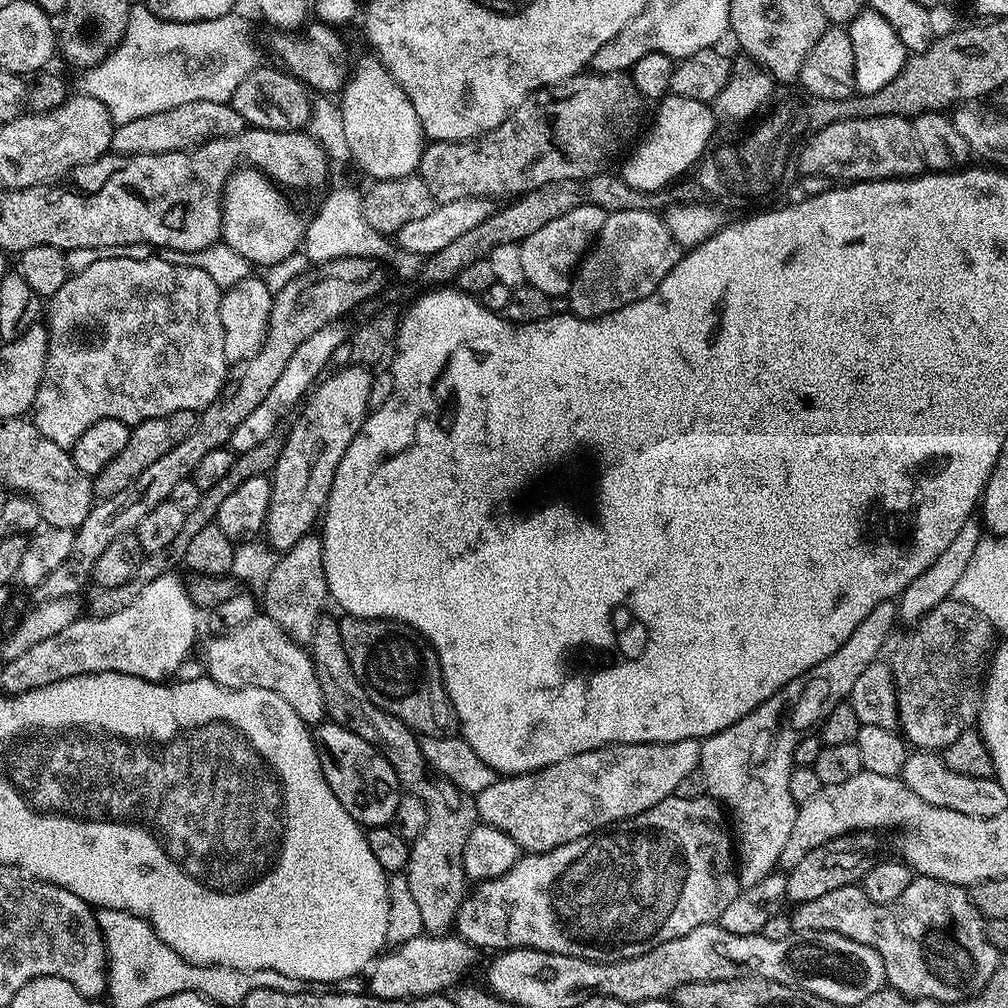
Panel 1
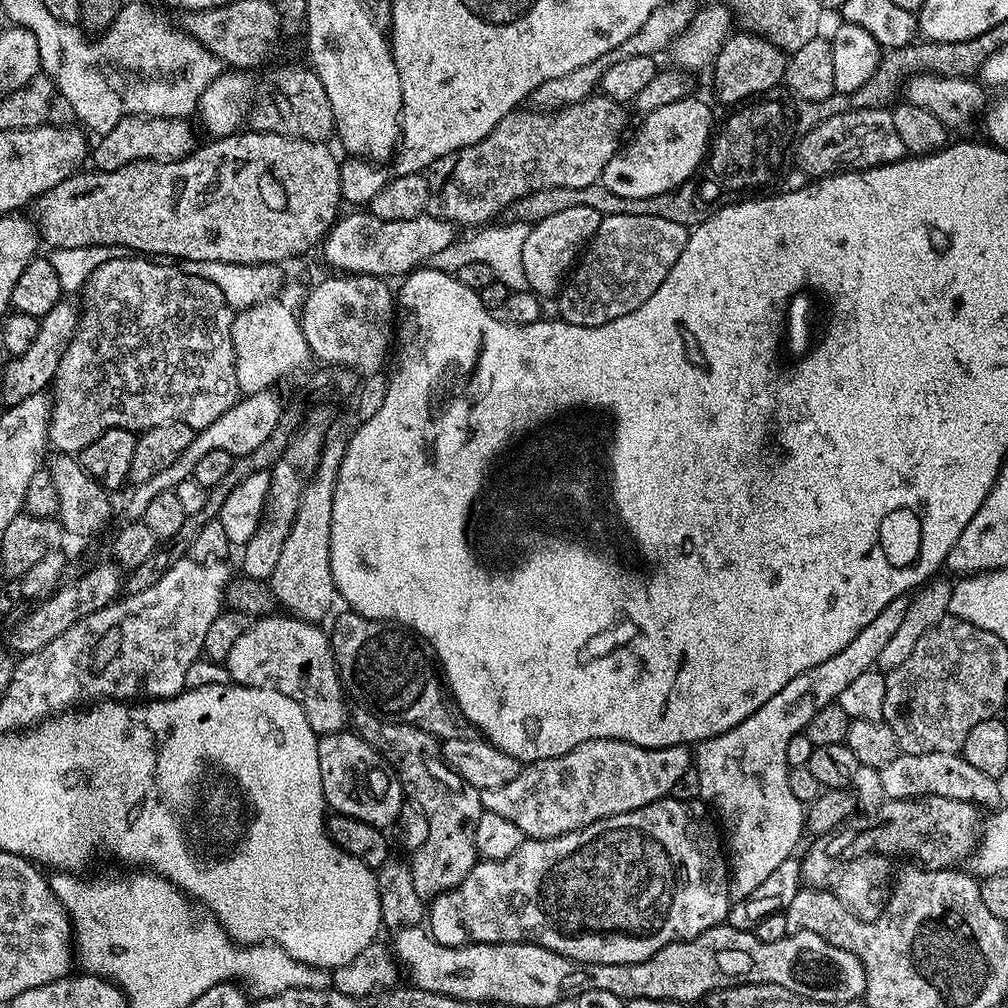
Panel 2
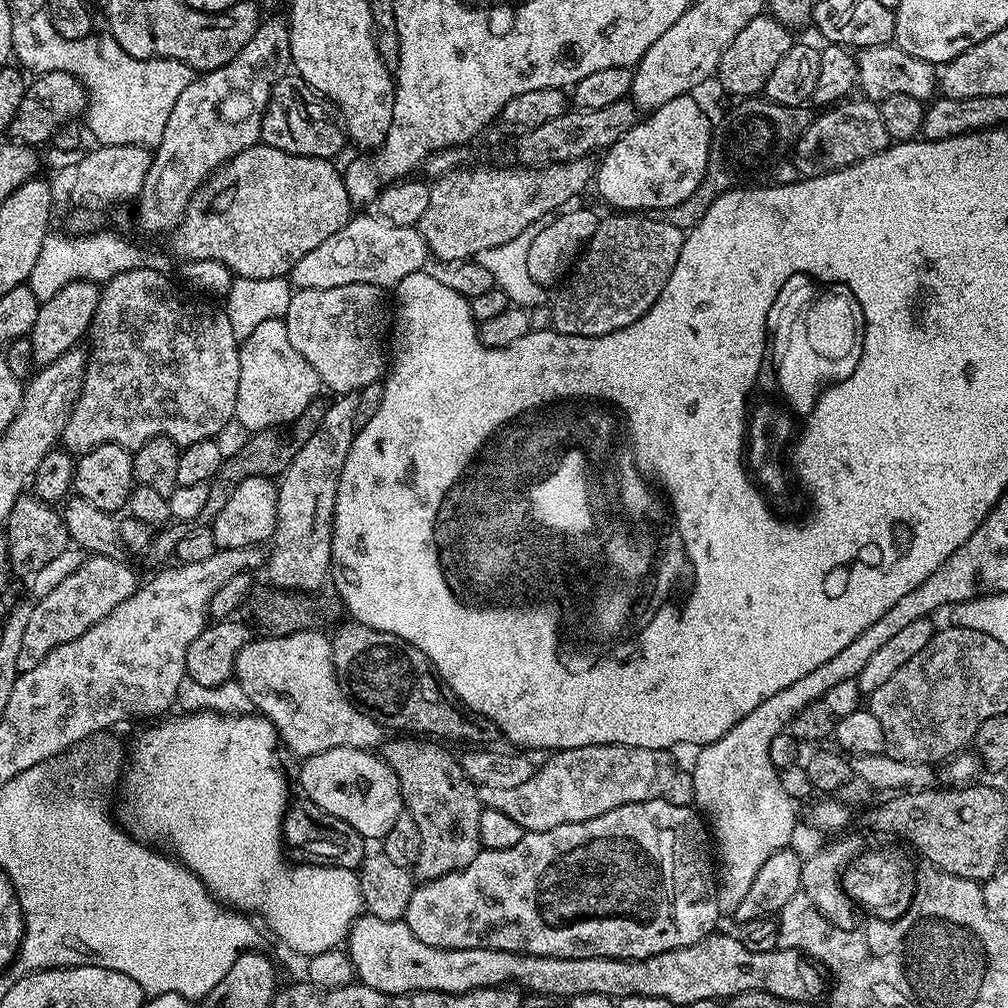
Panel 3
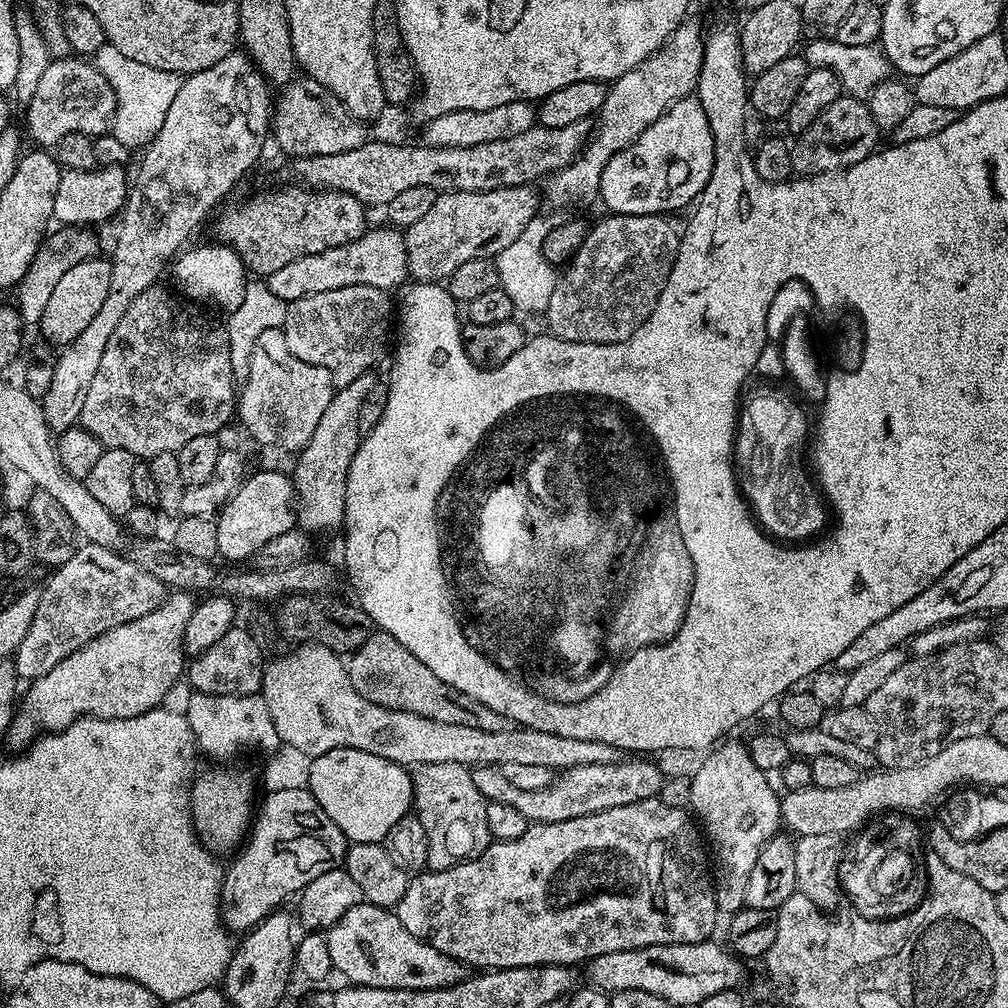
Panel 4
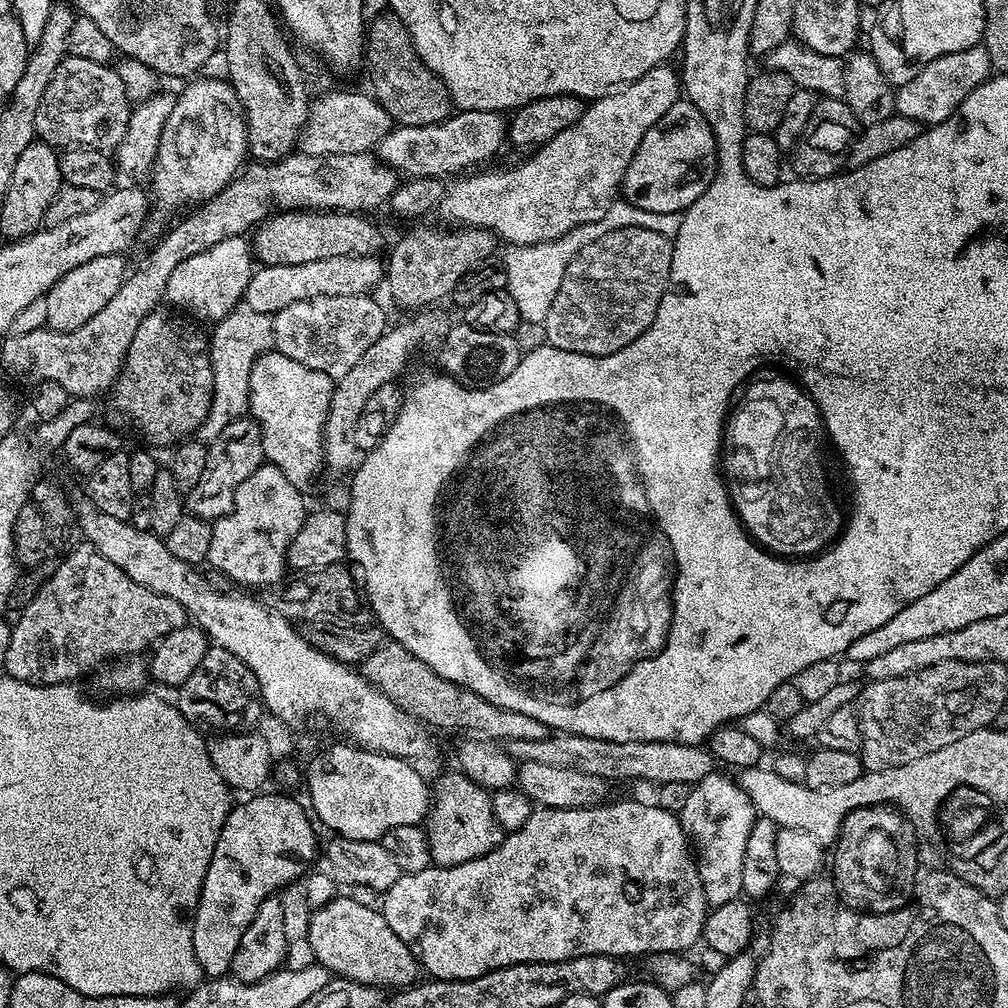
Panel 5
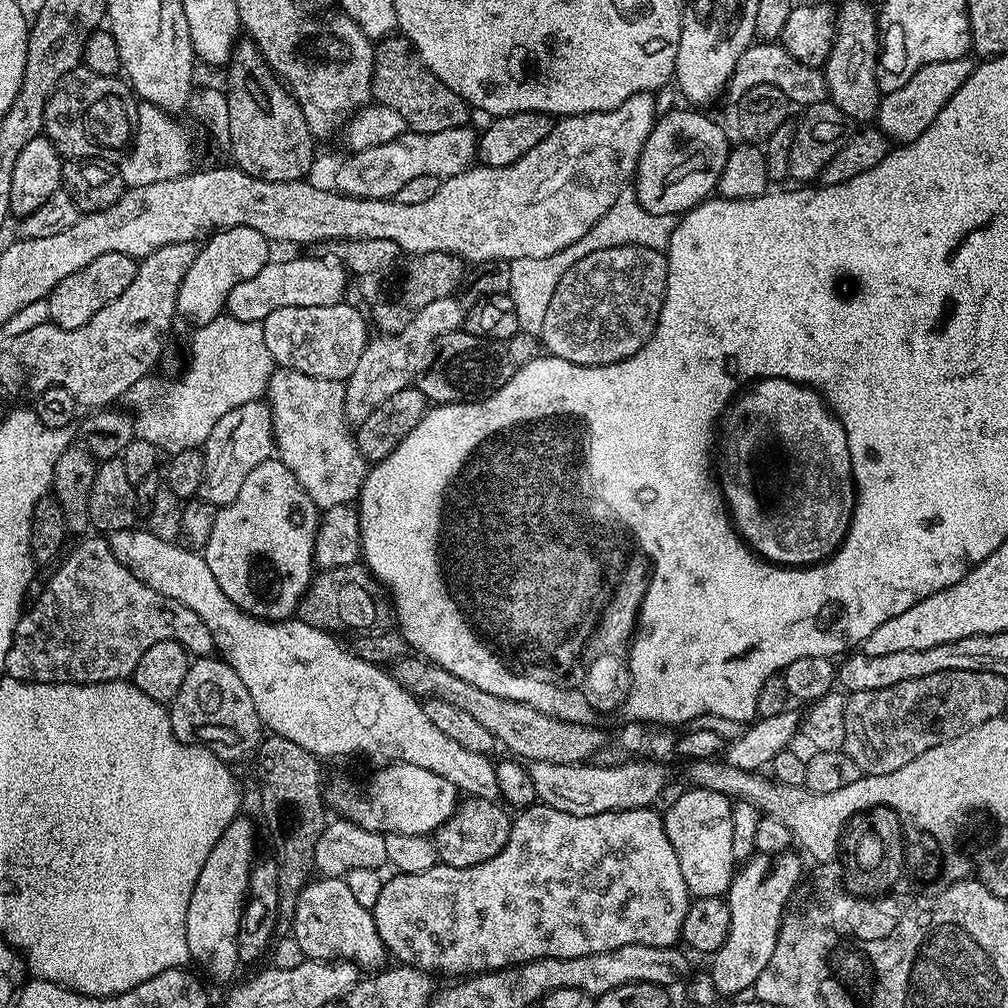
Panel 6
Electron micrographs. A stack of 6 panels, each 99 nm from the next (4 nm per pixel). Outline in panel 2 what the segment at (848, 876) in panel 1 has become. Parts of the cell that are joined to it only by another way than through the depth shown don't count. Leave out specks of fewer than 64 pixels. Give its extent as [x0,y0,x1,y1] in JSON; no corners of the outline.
[800,796,982,888]

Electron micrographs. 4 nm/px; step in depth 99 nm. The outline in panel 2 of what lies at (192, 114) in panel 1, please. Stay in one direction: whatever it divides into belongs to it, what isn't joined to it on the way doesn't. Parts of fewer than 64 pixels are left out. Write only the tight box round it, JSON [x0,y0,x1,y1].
[90,116,197,172]

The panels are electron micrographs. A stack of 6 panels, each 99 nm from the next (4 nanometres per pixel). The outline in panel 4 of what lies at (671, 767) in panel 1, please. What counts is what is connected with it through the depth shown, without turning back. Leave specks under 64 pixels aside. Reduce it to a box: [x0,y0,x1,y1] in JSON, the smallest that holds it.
[471,758,666,824]

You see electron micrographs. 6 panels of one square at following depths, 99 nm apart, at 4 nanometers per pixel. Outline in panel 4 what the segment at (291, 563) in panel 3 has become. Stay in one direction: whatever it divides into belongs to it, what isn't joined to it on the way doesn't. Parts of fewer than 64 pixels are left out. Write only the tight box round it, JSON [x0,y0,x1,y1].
[294,374,377,534]

